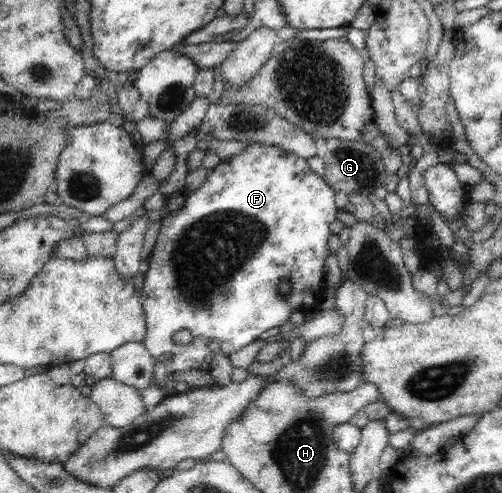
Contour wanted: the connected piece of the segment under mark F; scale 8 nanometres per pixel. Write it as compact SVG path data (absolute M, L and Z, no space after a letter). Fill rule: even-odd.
M254 143L246 146L244 150L232 154L224 161L220 161L213 169L209 170L208 176L201 186L193 191L187 192L188 198L184 202L184 206L180 206L178 210L170 212L161 218L159 232L156 234L156 244L152 253L148 257L149 268L146 272L144 283L138 297L142 303L145 314L145 339L141 342L145 349L148 350L152 358L160 358L162 354L171 354L171 359L162 361L156 360L153 366L152 378L150 385L162 384L165 382L164 396L170 397L178 394L176 390L176 381L172 374L176 372L186 372L186 370L200 369L210 370L210 364L214 360L214 352L208 349L210 340L218 340L220 342L220 350L224 356L230 358L230 354L238 352L240 348L244 348L247 344L252 344L260 338L262 332L270 330L270 328L278 328L282 324L286 324L290 320L290 314L293 312L303 312L316 308L322 300L324 289L324 261L333 254L328 248L328 237L330 236L330 222L336 220L336 213L340 210L336 208L334 197L336 189L326 185L324 179L314 173L306 163L306 159L296 156L294 153L282 150L278 145L267 145L262 143ZM282 282L290 282L290 293L284 297L278 286ZM180 330L190 330L193 343L189 345L179 345L174 342L174 334Z

